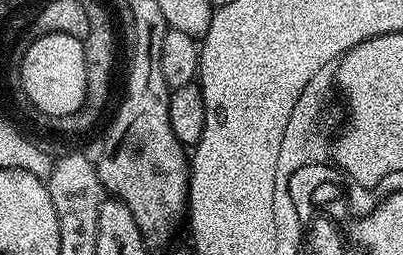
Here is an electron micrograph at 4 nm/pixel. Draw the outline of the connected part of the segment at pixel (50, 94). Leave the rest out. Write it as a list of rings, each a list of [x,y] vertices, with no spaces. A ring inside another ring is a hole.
[[[64,34],[42,35],[21,62],[18,82],[26,98],[47,119],[74,114],[86,103],[86,69],[82,40]]]

